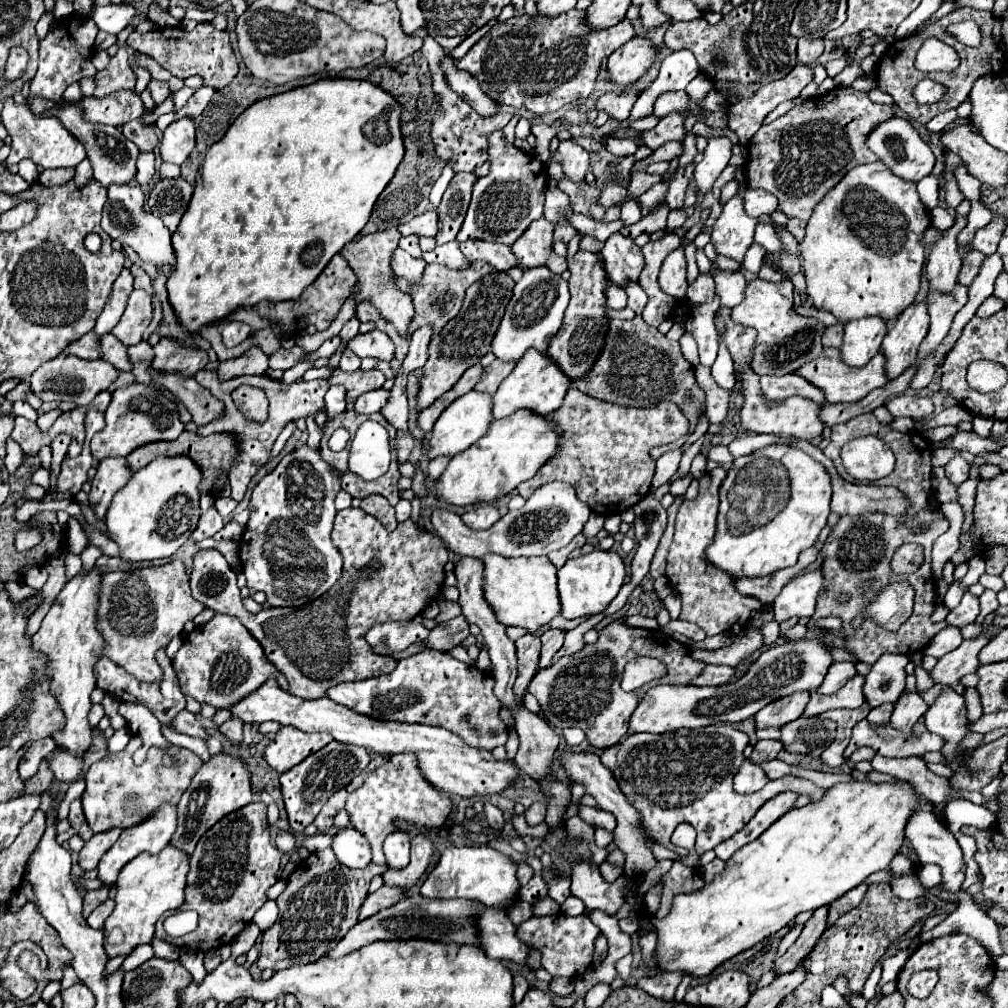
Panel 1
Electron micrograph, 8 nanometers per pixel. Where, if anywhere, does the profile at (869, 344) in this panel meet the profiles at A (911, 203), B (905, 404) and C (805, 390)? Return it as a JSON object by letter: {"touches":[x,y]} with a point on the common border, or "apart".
{"A":{"touches":[869,316]},"B":"apart","C":"apart"}

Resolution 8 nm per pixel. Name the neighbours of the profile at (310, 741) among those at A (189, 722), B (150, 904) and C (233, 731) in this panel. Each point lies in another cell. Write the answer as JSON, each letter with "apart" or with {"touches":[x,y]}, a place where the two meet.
{"A":"apart","B":"apart","C":"apart"}

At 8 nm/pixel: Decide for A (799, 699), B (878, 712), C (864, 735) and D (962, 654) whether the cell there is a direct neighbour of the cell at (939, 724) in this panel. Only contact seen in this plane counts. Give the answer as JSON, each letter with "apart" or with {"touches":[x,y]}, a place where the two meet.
{"A":"apart","B":"apart","C":{"touches":[939,736]},"D":{"touches":[955,691]}}

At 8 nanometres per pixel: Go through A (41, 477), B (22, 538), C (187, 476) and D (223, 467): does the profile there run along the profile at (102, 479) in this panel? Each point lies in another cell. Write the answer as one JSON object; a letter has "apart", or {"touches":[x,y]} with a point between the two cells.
{"A":"apart","B":"apart","C":{"touches":[115,494]},"D":{"touches":[126,465]}}

